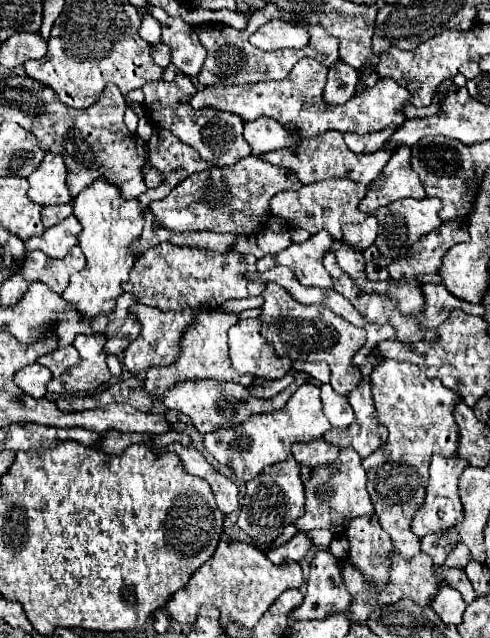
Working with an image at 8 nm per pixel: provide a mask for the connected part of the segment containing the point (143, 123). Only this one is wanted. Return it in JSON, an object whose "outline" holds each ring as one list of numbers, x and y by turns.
{"outline":[[142,117,138,121,136,135,141,137,144,141,148,141,153,133,153,125,147,117]]}

